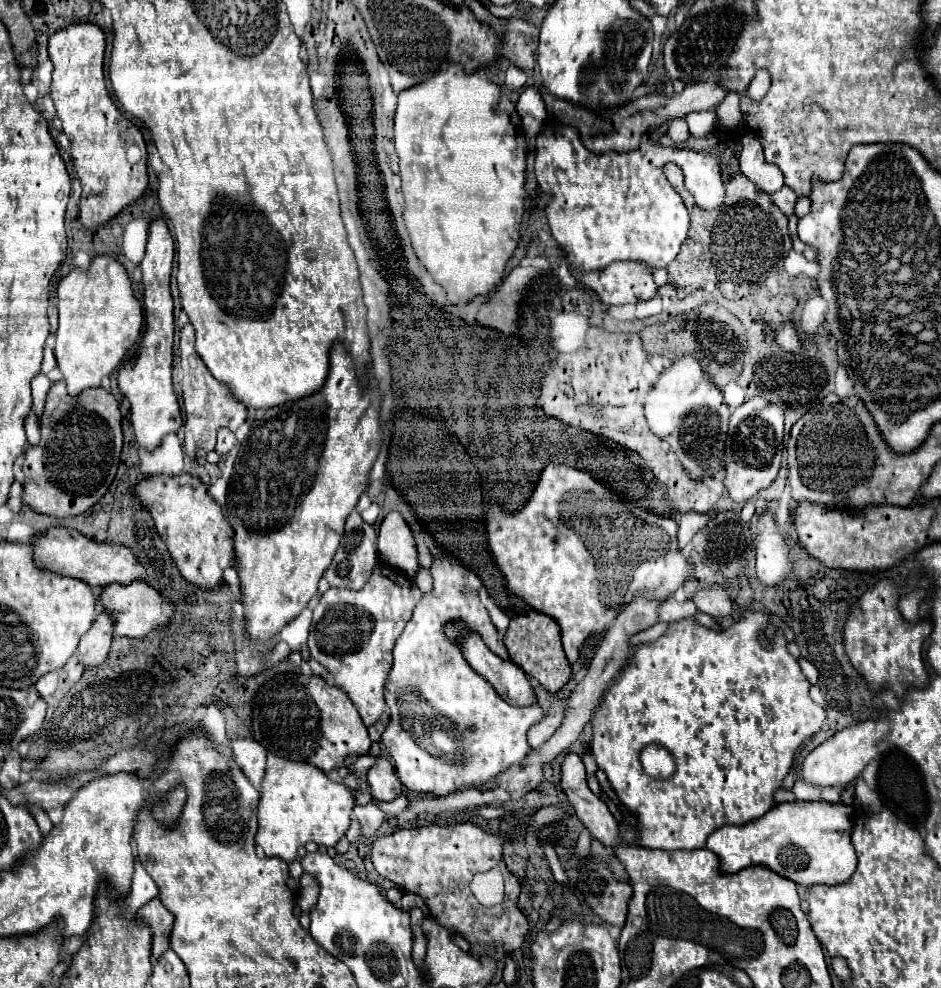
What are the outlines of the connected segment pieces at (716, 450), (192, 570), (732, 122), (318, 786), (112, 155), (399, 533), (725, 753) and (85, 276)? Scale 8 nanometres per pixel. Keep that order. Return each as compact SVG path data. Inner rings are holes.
M693 356L677 358L669 368L665 368L659 382L645 400L645 418L657 436L667 436L669 446L693 482L699 482L705 474L723 474L723 448L727 440L729 406L723 400L719 388L709 382L709 376Z
M153 474L135 484L133 494L139 504L147 508L185 580L201 588L215 588L221 584L223 570L233 566L233 528L221 514L221 506L207 494L205 484L191 474Z
M739 92L727 94L725 100L717 108L717 116L721 118L725 128L735 128L743 120L743 114L741 114L741 94Z
M267 754L267 772L261 784L259 830L255 842L267 856L277 856L287 864L297 860L299 848L307 842L331 848L347 832L355 796L343 784L331 782L327 774L307 762L293 762L275 754Z
M71 24L57 30L49 38L49 58L53 62L53 82L49 96L53 98L57 116L63 124L63 134L71 140L73 162L81 180L81 204L79 220L87 228L97 228L109 218L117 216L125 206L135 202L147 188L147 148L141 130L131 124L109 98L105 76L103 76L103 54L105 54L105 32L97 24Z
M389 512L379 528L379 558L407 578L419 572L419 554L411 528L399 512Z
M743 610L741 618L731 626L725 628L723 632L717 630L709 630L699 626L693 618L685 618L675 622L661 638L657 638L651 644L641 644L639 650L633 654L631 662L623 668L621 676L617 676L617 680L609 686L609 692L605 692L603 702L597 708L597 714L593 718L593 742L591 742L591 750L595 754L597 766L599 770L603 770L613 786L613 790L617 792L619 800L637 816L639 820L639 834L635 838L633 844L637 846L647 846L647 848L661 848L661 850L697 850L697 848L705 848L705 840L709 834L713 834L715 830L719 830L721 826L743 826L751 820L761 818L773 802L773 792L781 786L783 778L789 774L795 752L799 750L799 746L813 738L815 732L821 730L823 722L825 722L825 710L815 704L809 696L809 680L803 676L797 660L787 652L785 644L787 640L783 638L781 632L777 632L777 636L773 638L773 648L765 648L759 644L759 632L765 630L767 626L767 614L763 612L753 612L753 610ZM651 744L663 744L673 756L675 756L675 776L671 776L669 780L653 780L651 776L647 776L641 768L639 762L639 752Z
M101 254L91 260L89 270L73 268L65 278L61 278L57 286L57 298L59 298L59 328L57 328L57 344L55 344L55 358L57 366L63 372L63 378L67 382L67 392L77 396L85 388L93 388L101 384L101 378L111 374L123 360L127 350L137 342L141 334L143 314L141 304L133 294L131 280L127 276L127 270L121 262L115 258Z

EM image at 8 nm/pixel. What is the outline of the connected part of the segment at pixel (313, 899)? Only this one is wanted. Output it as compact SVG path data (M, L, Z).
M305 872L299 880L299 896L297 896L297 904L301 906L303 912L311 912L317 904L317 898L319 898L319 884L317 884L317 878L313 878L309 872Z

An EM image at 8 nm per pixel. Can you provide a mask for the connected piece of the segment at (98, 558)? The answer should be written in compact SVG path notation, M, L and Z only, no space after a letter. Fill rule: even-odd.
M51 528L49 532L33 538L31 548L33 548L33 562L37 568L83 580L93 588L107 586L113 582L129 584L133 580L143 578L143 568L129 548L113 544L97 544L95 540L71 528Z

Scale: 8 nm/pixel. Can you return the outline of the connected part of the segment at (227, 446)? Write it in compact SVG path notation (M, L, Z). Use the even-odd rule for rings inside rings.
M219 428L215 450L217 450L219 454L227 454L227 452L233 448L233 444L235 444L235 434L233 434L231 430L227 430L227 428Z

